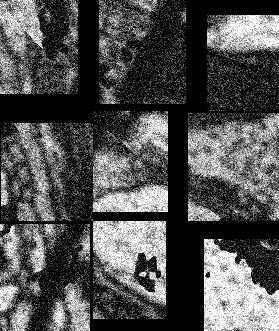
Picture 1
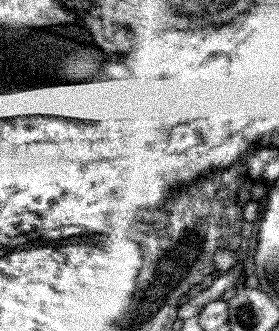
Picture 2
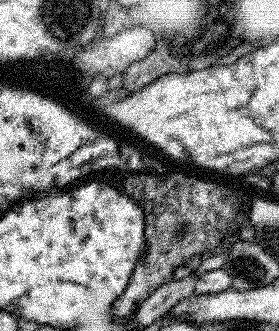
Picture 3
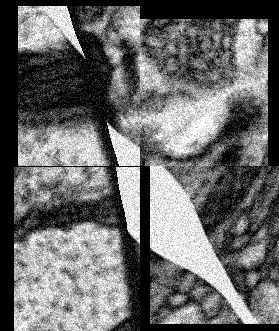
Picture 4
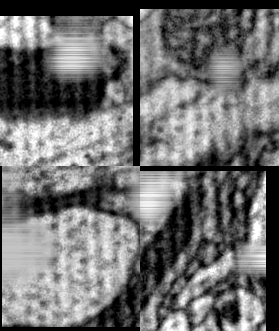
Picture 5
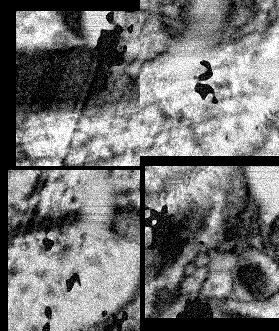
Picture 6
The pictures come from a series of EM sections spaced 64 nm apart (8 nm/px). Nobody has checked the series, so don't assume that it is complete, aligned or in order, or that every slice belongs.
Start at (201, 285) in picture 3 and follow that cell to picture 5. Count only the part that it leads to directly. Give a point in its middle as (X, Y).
(197, 310)

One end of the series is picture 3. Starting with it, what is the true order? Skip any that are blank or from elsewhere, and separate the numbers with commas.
3, 6, 2, 5, 4, 1

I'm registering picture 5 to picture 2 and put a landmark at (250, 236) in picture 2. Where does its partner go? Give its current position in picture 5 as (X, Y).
(232, 227)

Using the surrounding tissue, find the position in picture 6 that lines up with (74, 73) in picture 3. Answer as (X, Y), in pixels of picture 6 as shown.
(92, 65)

